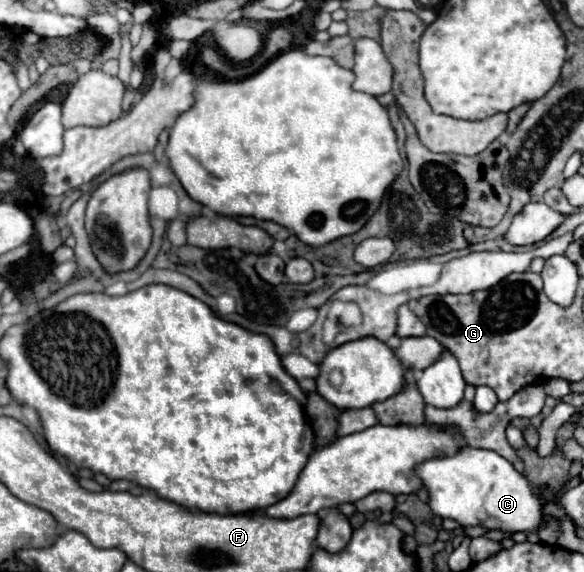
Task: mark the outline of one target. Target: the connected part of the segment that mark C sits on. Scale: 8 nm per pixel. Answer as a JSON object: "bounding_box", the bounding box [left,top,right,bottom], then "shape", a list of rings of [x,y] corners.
{"bounding_box":[414,445,542,531],"shape":[[[470,445],[460,447],[454,455],[448,457],[434,457],[414,465],[414,475],[420,479],[422,489],[428,491],[428,505],[434,515],[442,519],[452,519],[462,527],[480,525],[486,529],[500,529],[500,531],[534,531],[542,519],[542,499],[534,493],[532,485],[514,469],[510,461],[506,461],[496,451],[488,449],[474,449]]]}

